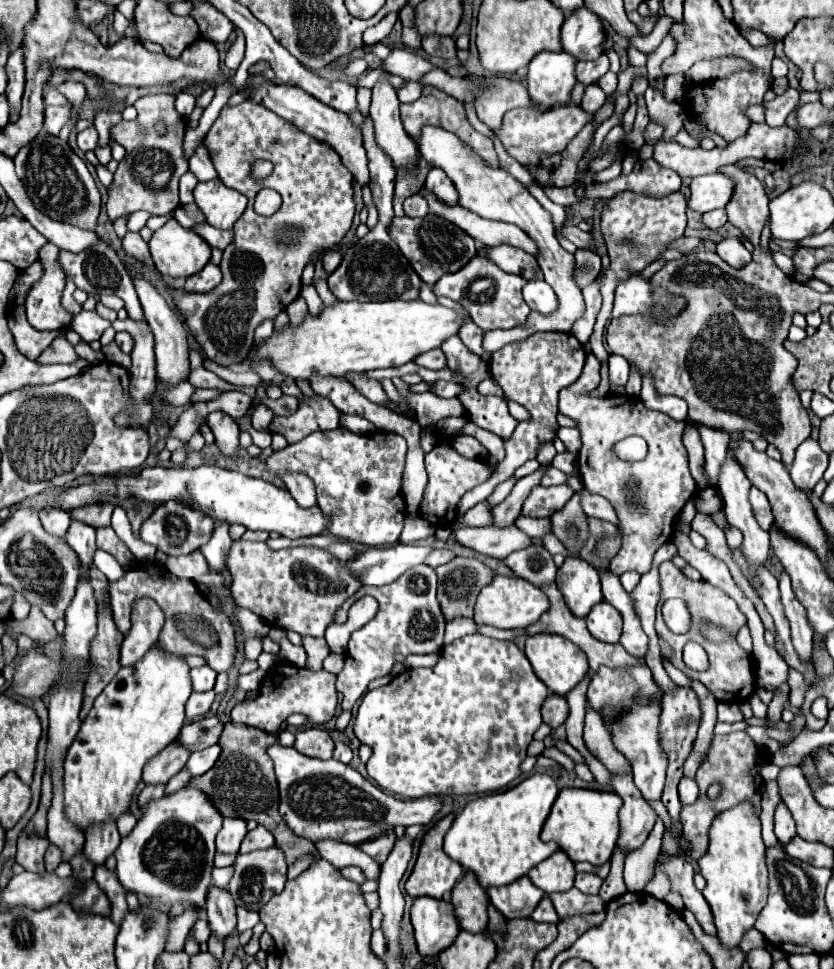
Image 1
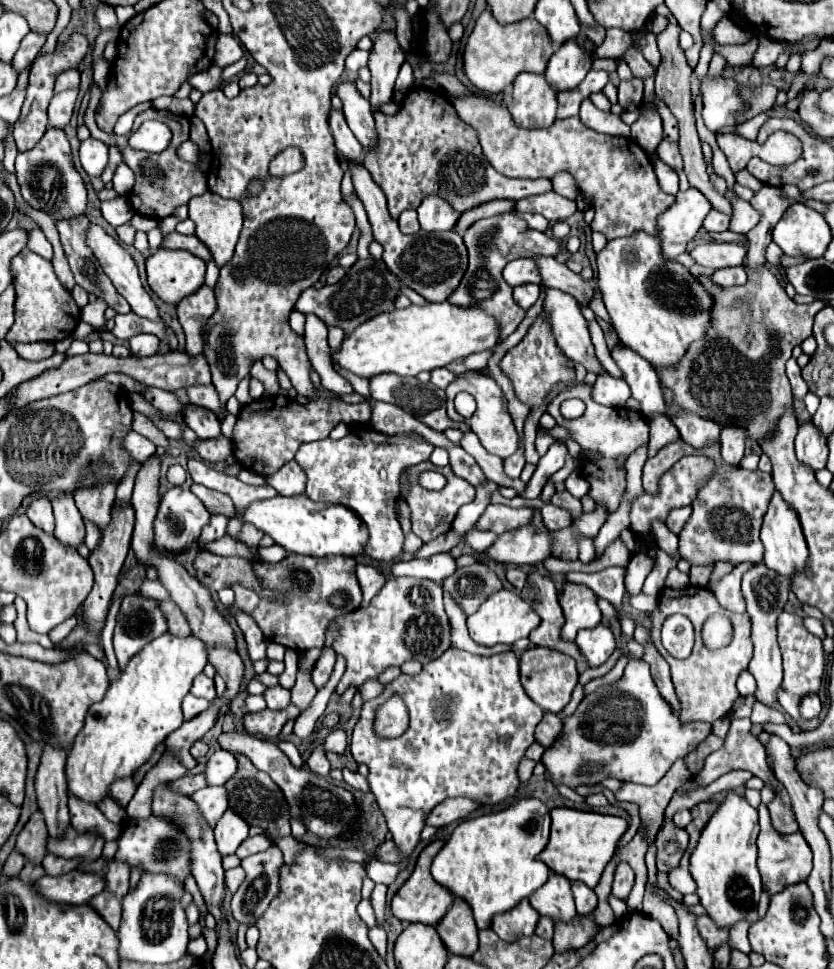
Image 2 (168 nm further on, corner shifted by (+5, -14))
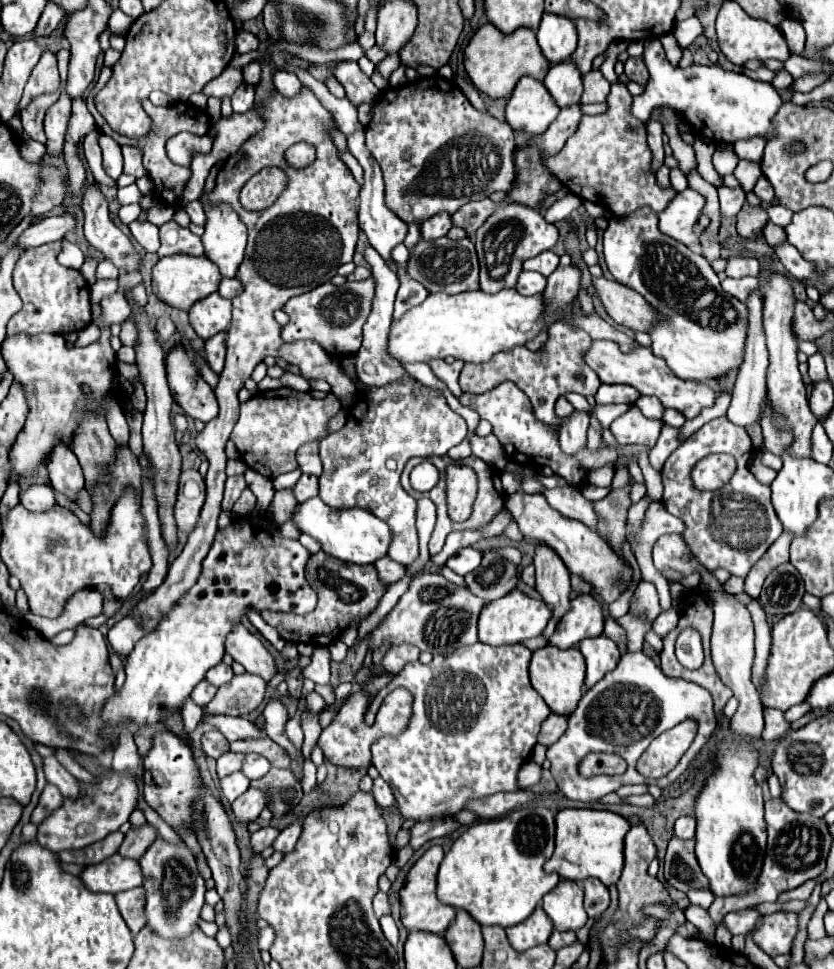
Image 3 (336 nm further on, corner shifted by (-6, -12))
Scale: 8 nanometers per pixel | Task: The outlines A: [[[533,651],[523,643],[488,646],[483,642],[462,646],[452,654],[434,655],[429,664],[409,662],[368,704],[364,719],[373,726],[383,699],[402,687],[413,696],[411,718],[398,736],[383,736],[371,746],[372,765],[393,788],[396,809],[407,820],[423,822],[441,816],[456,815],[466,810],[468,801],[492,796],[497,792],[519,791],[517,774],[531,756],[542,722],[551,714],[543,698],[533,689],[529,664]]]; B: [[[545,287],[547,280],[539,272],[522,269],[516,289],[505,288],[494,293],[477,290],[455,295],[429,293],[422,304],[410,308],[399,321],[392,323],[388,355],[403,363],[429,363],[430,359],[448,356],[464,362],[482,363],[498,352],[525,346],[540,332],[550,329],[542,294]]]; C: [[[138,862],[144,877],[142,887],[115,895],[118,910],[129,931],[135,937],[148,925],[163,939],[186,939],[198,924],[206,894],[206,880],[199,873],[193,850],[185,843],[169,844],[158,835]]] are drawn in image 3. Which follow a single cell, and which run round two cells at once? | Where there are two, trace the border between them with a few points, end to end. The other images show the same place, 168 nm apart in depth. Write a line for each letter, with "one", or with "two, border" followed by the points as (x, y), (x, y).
A: one
B: two, border (515, 289), (527, 296), (541, 293)
C: two, border (143, 887), (145, 892), (143, 911), (146, 924)

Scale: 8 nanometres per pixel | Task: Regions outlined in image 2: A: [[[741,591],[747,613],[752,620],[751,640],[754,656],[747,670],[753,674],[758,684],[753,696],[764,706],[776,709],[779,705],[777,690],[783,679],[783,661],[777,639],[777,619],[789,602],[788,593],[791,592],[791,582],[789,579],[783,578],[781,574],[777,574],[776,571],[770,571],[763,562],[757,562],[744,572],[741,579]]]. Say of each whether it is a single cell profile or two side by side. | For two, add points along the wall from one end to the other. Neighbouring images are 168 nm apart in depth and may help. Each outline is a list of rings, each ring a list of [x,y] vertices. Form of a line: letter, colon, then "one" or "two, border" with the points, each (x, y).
A: one

